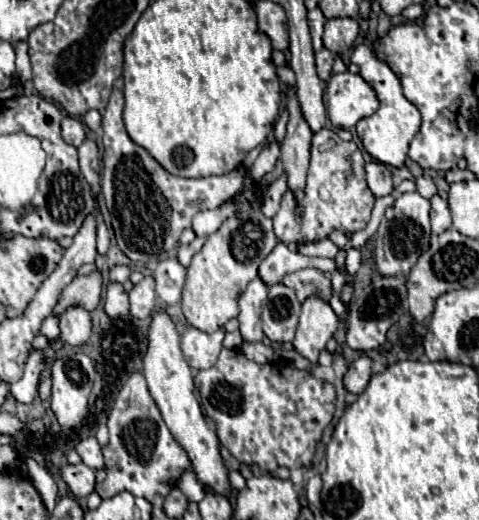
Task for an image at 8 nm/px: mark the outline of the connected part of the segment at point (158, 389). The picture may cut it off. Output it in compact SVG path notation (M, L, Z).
M165 310L151 314L151 326L149 326L147 338L149 338L149 346L143 356L143 374L147 380L149 392L163 414L167 428L171 430L175 440L187 450L189 460L191 460L197 476L201 476L201 482L205 484L205 488L209 488L209 484L213 484L213 488L217 488L217 492L227 494L231 490L231 486L225 476L227 468L219 454L219 438L215 434L215 424L211 424L207 420L207 416L203 414L203 410L199 406L199 396L193 386L193 372L181 354L179 332L177 332L171 316Z

